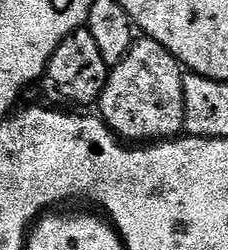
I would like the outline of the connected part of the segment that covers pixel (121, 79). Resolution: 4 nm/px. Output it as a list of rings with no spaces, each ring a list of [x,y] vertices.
[[[147,38],[137,39],[125,57],[109,71],[106,90],[98,101],[99,115],[125,142],[159,142],[179,137],[185,131],[184,75],[180,61],[166,50],[166,46]]]

